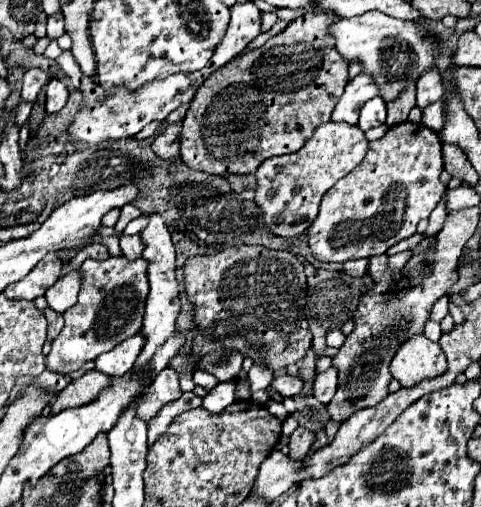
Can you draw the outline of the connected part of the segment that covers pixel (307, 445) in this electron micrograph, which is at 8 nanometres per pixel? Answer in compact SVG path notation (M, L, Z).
M297 427L297 429L291 433L291 441L289 441L291 453L289 453L289 457L293 457L293 459L305 457L305 455L309 453L313 441L315 441L315 433L313 433L313 431L309 431L309 429L305 429L305 427Z

